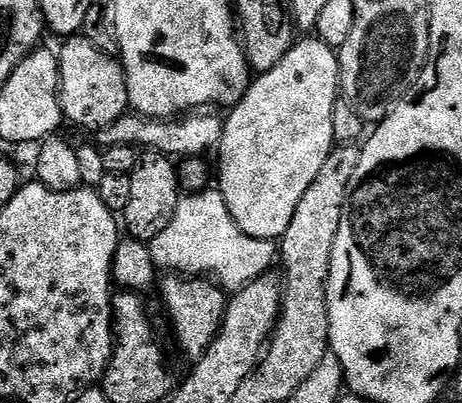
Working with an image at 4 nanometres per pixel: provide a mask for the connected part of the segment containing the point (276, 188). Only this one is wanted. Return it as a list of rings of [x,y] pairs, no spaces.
[[[301,37],[293,47],[275,65],[275,69],[260,72],[250,82],[247,93],[234,103],[229,116],[224,116],[221,128],[221,184],[219,190],[231,209],[231,217],[247,233],[256,239],[280,240],[303,193],[311,189],[311,181],[319,177],[319,169],[328,161],[333,152],[334,141],[331,133],[331,113],[339,102],[339,84],[341,82],[341,60],[338,52],[328,47],[322,39]]]

